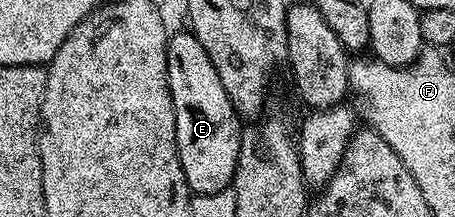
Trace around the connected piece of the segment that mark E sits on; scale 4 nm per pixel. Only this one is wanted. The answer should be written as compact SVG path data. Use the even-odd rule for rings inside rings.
M183 29L179 35L169 36L166 64L176 113L176 145L191 192L203 195L227 190L233 184L236 173L243 120L228 93L224 93L224 85L220 85L216 65L212 65L208 53L204 53L204 45L200 45L198 38L189 30Z

